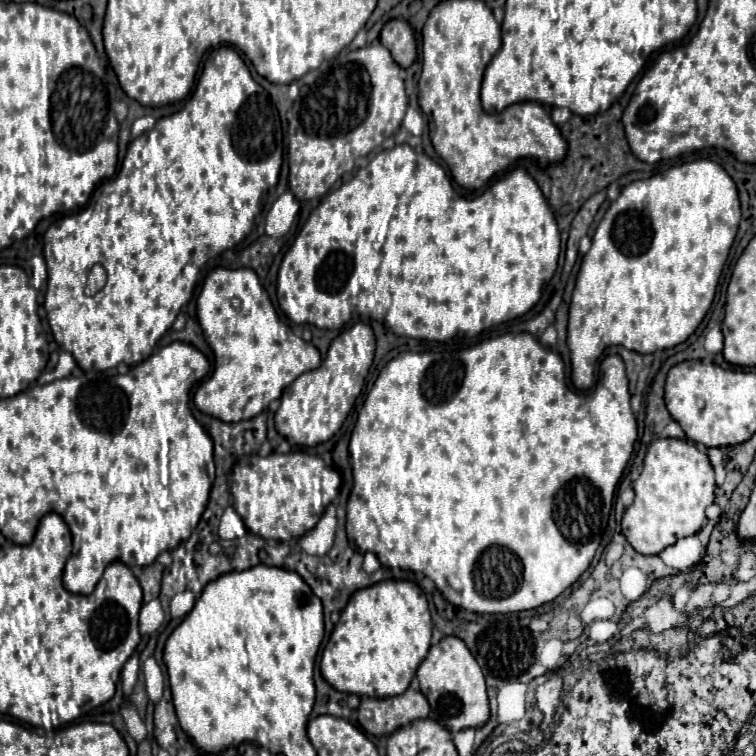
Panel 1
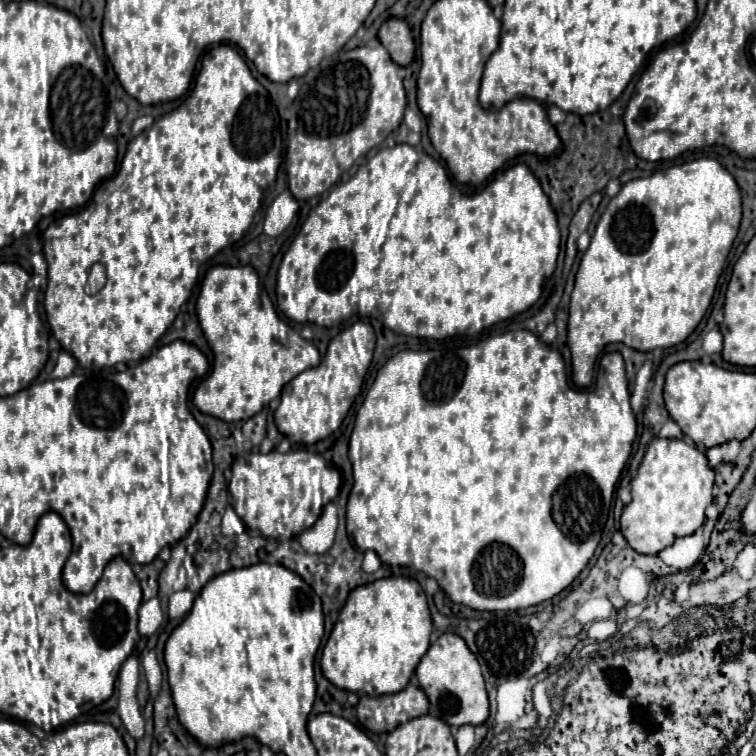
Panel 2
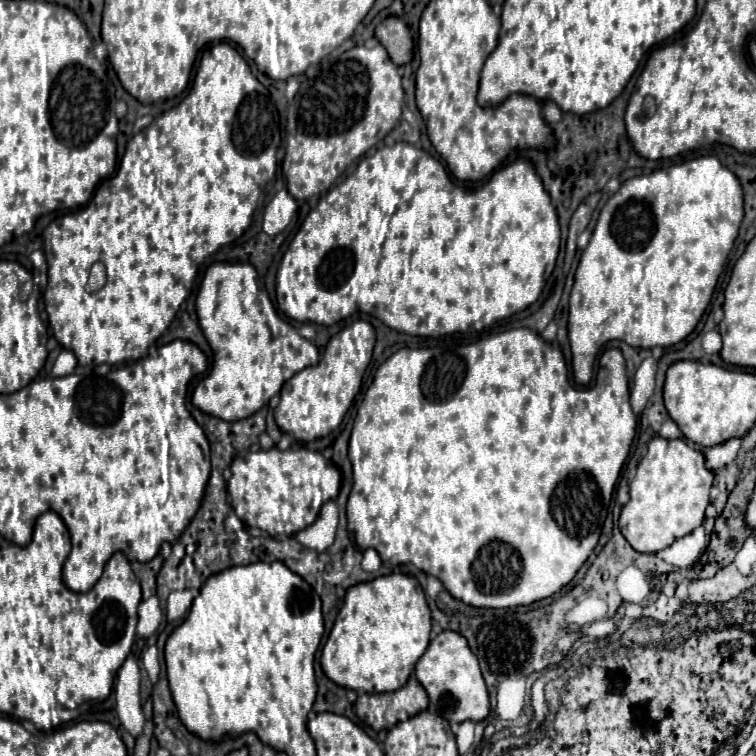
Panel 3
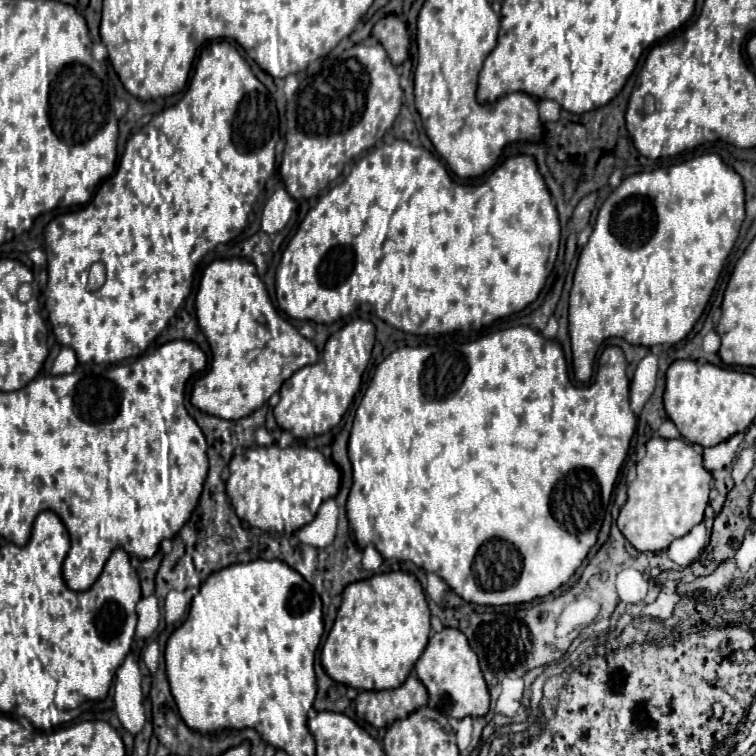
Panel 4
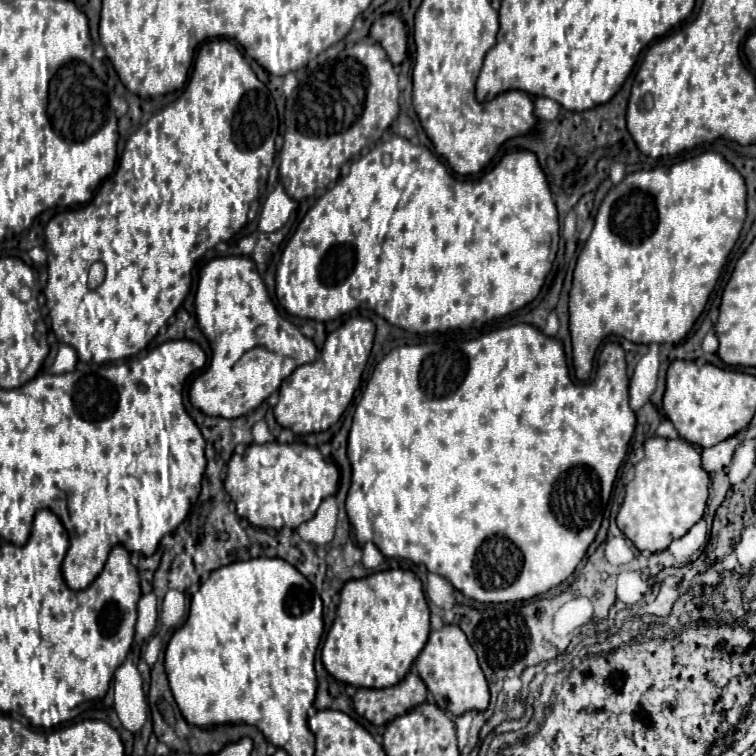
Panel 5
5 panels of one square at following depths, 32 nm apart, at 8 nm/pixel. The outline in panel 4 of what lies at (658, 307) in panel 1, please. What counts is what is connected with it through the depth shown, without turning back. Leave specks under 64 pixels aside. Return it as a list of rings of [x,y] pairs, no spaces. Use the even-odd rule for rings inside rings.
[[[702,154],[682,164],[624,178],[598,210],[594,230],[580,252],[574,272],[574,286],[568,301],[568,330],[576,380],[591,379],[594,356],[606,338],[616,336],[642,346],[676,344],[684,340],[710,300],[744,216],[742,178],[724,164],[718,154]]]

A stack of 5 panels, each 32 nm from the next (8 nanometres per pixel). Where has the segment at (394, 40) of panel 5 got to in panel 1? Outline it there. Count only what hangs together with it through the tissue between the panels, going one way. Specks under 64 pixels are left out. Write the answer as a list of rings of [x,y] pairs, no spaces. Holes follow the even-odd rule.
[[[388,20],[380,32],[380,42],[390,50],[398,66],[408,68],[416,60],[416,40],[406,20]]]

